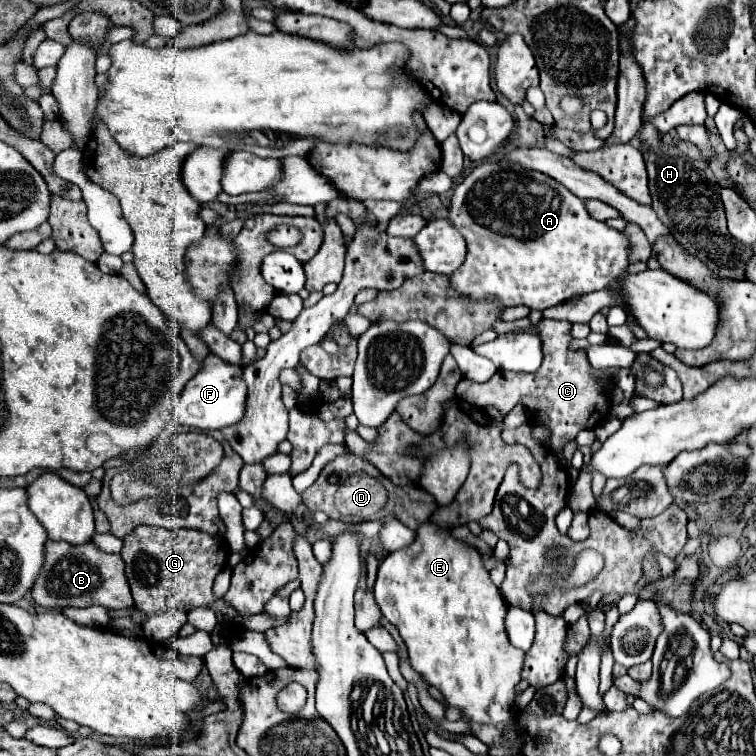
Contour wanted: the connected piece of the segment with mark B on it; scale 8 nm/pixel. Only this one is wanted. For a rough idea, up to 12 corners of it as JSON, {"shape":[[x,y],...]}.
{"shape":[[47,541],[31,593],[45,609],[133,607],[123,559]]}

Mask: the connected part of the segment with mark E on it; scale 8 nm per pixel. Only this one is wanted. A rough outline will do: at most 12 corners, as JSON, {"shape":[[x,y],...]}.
{"shape":[[423,523],[375,601],[473,723],[517,713],[525,651],[477,549]]}

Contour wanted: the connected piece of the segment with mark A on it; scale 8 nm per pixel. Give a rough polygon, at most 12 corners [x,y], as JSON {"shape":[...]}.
{"shape":[[477,165],[451,287],[503,309],[605,289],[627,239],[555,179]]}

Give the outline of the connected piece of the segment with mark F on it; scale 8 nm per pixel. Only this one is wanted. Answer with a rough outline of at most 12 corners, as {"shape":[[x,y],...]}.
{"shape":[[209,353],[177,399],[177,423],[203,431],[243,417],[241,367]]}

